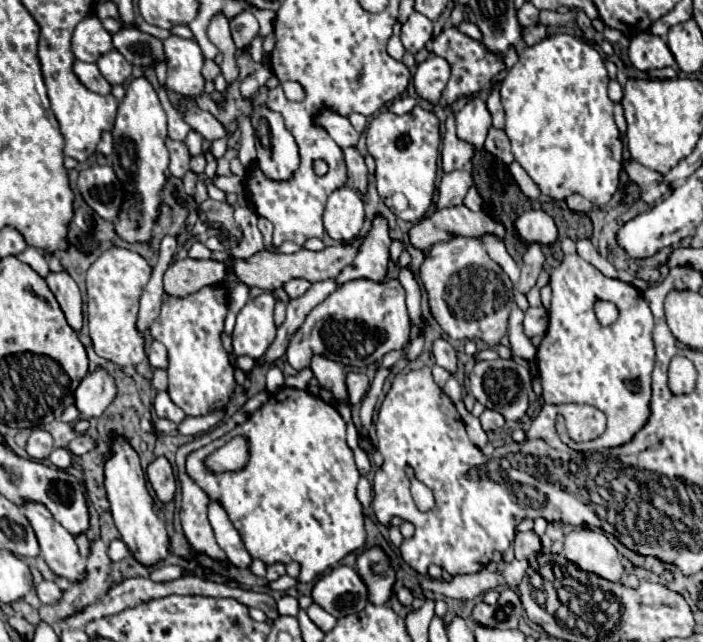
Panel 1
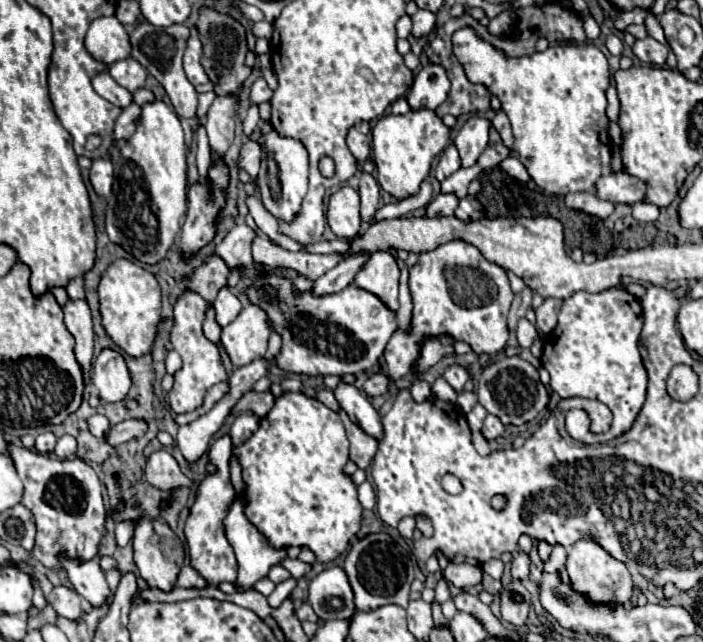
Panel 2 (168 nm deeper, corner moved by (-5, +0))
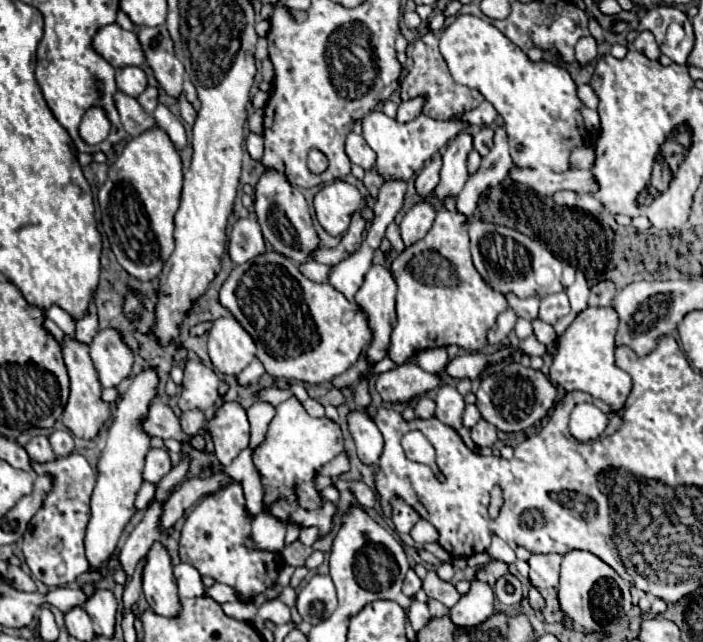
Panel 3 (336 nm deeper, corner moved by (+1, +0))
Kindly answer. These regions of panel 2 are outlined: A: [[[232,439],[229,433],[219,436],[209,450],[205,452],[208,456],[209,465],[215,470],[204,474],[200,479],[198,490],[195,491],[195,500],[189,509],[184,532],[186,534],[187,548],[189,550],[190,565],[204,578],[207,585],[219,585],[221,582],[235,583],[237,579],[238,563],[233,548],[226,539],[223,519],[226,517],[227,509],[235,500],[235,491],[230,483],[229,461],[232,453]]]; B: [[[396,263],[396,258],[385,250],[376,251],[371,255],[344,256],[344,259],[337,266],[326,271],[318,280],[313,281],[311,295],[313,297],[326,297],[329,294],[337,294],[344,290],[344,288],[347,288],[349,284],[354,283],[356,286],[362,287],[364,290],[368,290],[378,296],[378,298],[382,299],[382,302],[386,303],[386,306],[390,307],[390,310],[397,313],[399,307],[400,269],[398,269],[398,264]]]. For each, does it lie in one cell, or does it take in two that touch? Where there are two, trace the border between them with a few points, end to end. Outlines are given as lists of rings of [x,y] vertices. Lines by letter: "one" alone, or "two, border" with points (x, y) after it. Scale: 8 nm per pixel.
A: one
B: two, border (369, 255), (354, 274), (353, 282)

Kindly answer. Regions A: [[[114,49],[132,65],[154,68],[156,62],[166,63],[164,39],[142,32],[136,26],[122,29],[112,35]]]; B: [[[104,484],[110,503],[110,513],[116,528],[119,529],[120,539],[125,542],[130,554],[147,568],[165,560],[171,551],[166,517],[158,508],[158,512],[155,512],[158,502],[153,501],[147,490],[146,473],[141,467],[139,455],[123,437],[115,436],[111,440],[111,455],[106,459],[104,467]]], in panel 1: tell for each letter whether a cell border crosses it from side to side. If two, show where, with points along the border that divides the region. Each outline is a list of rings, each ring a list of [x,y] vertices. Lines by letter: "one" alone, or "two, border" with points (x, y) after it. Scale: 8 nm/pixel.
A: one
B: one

